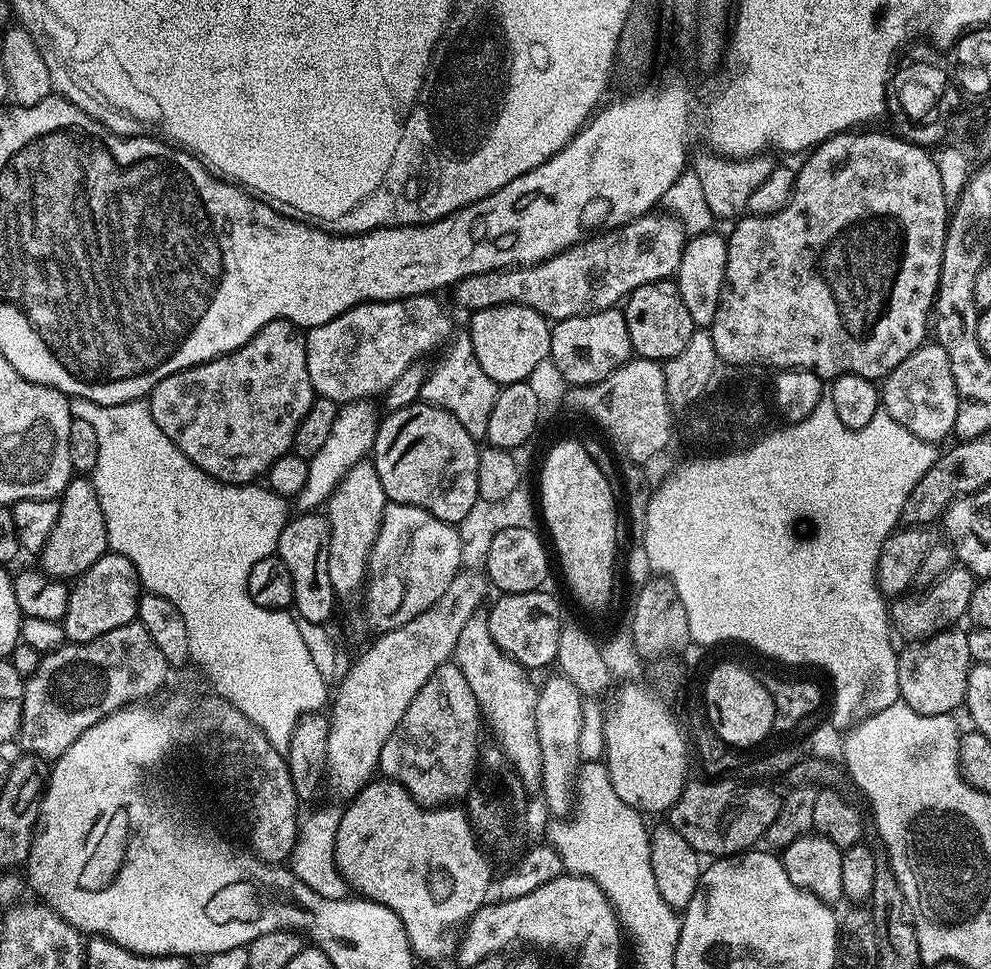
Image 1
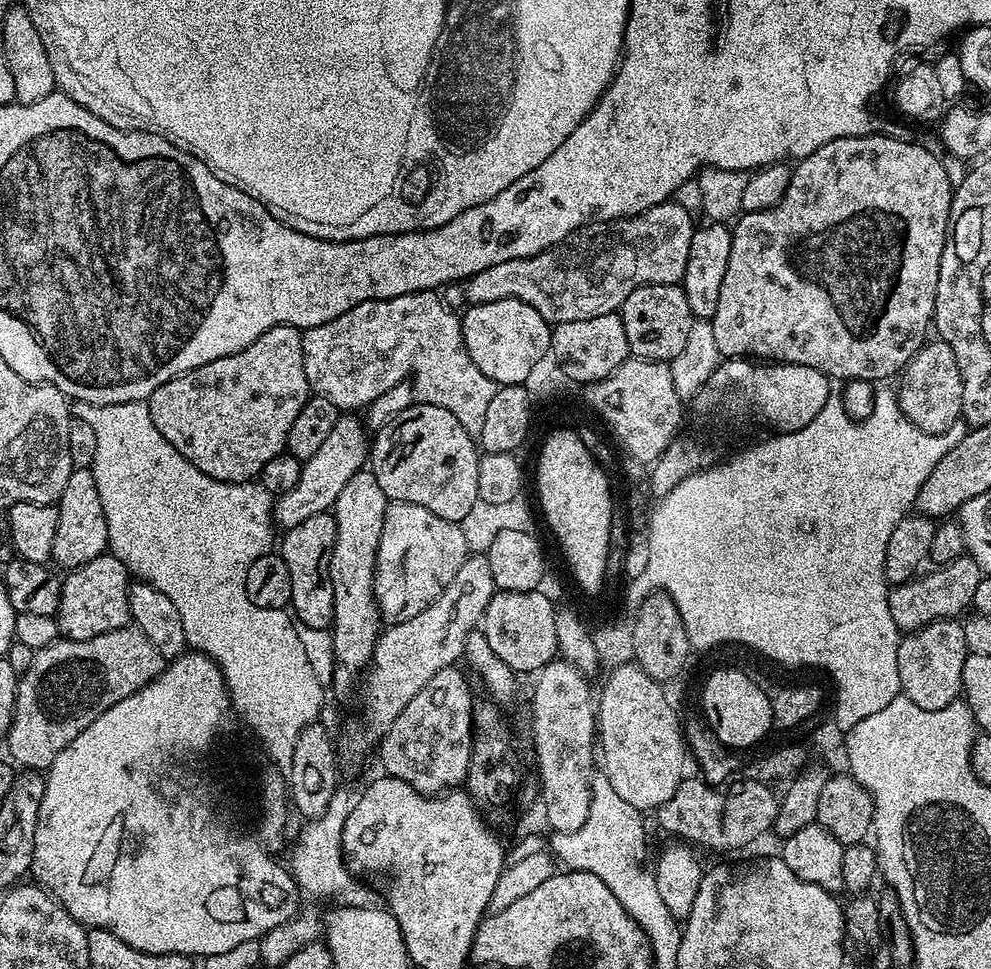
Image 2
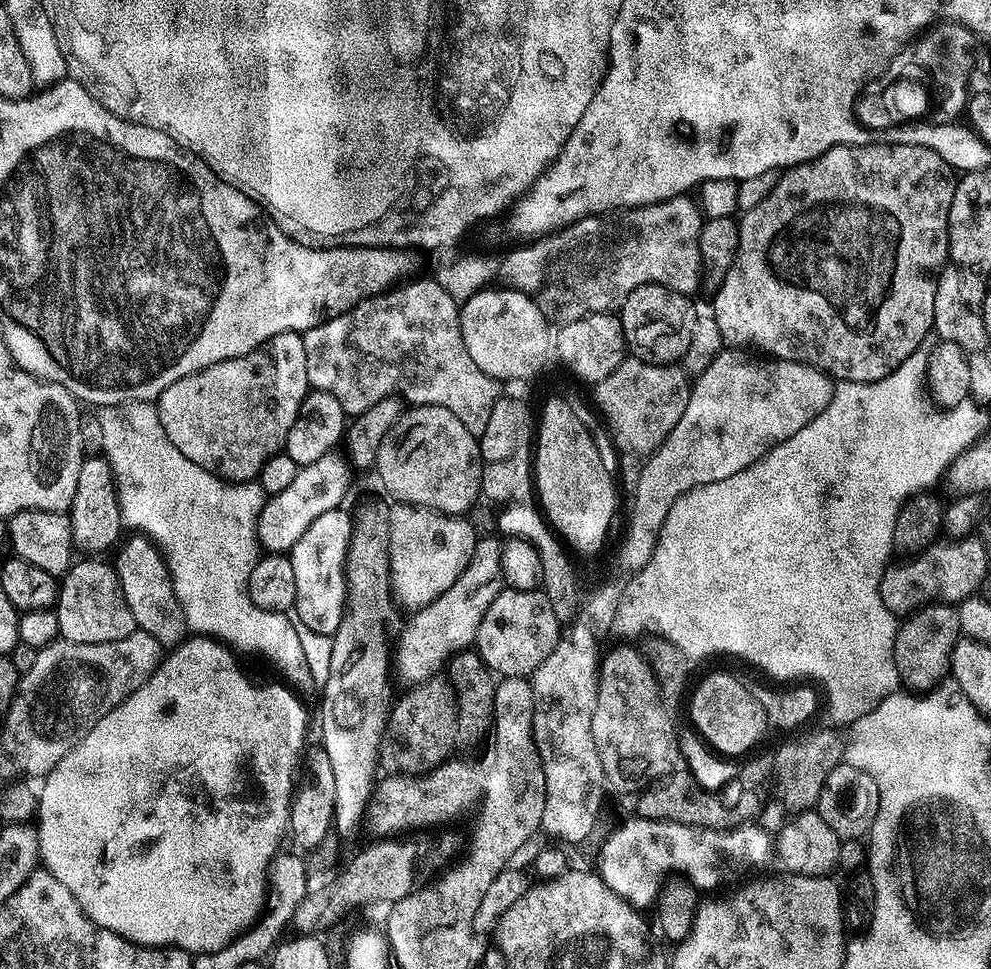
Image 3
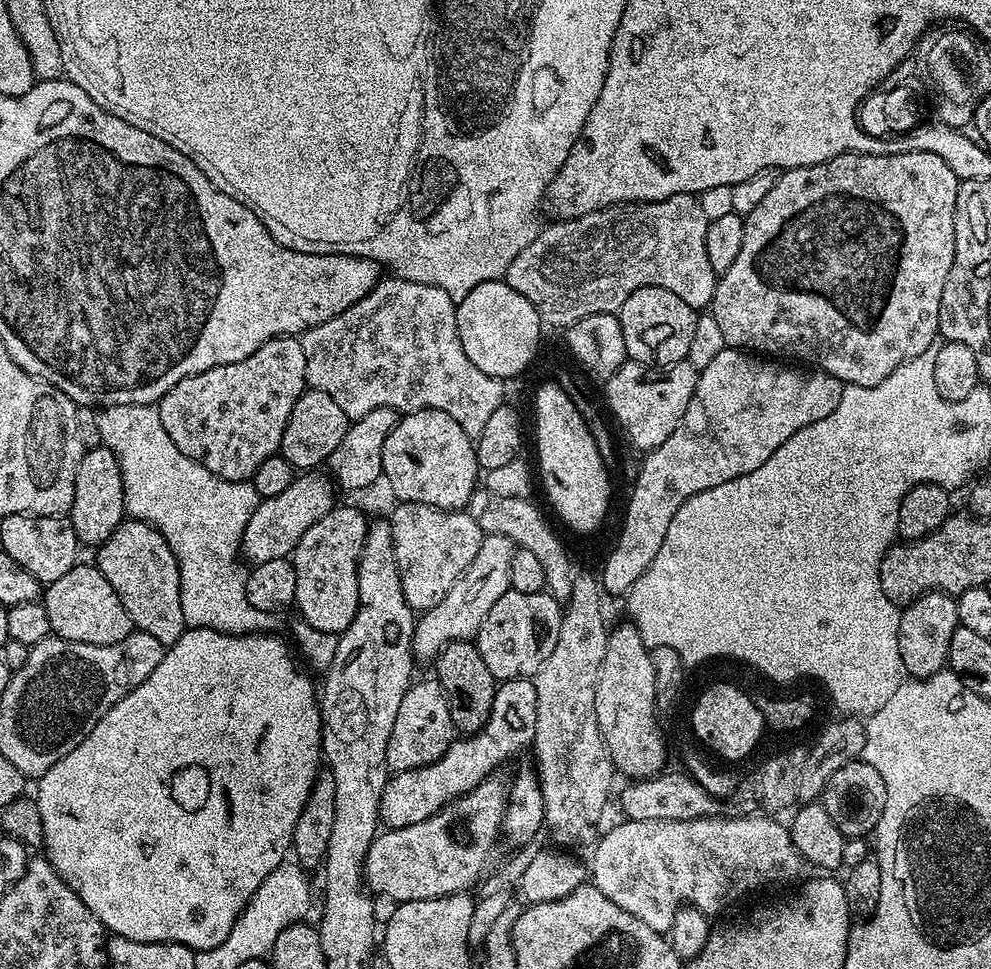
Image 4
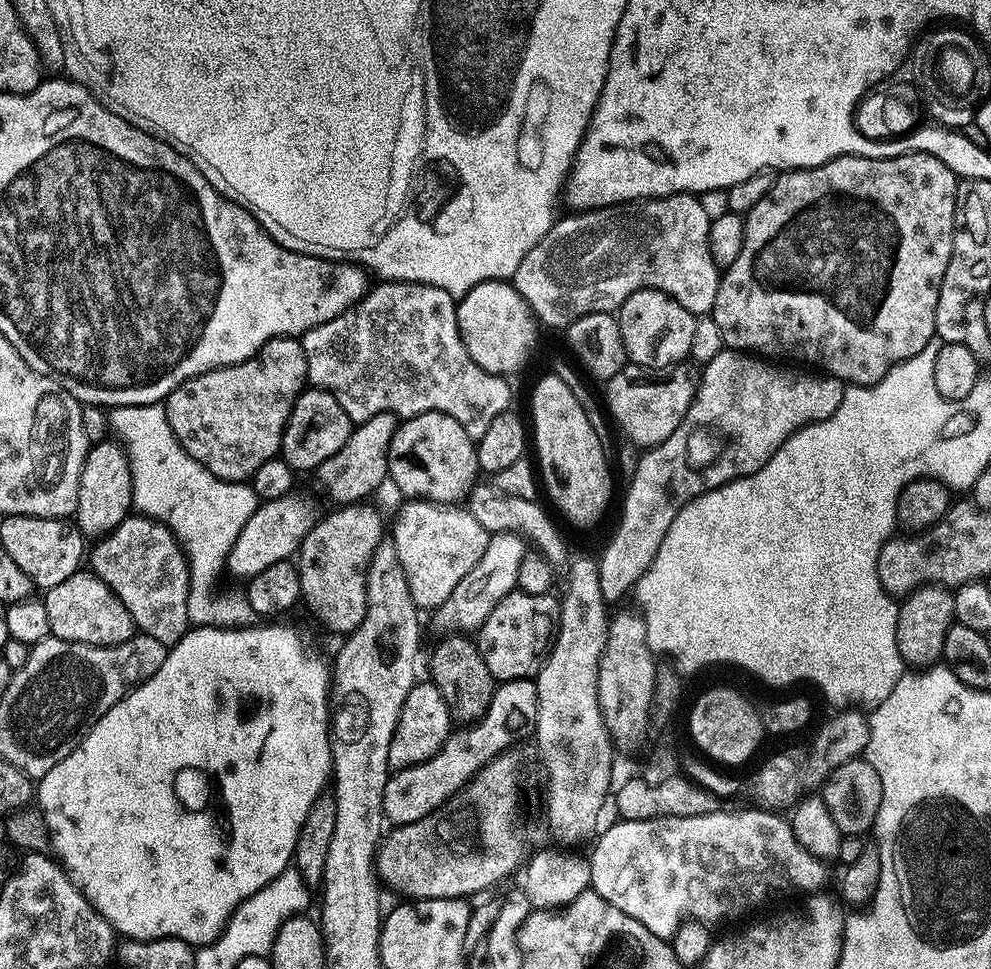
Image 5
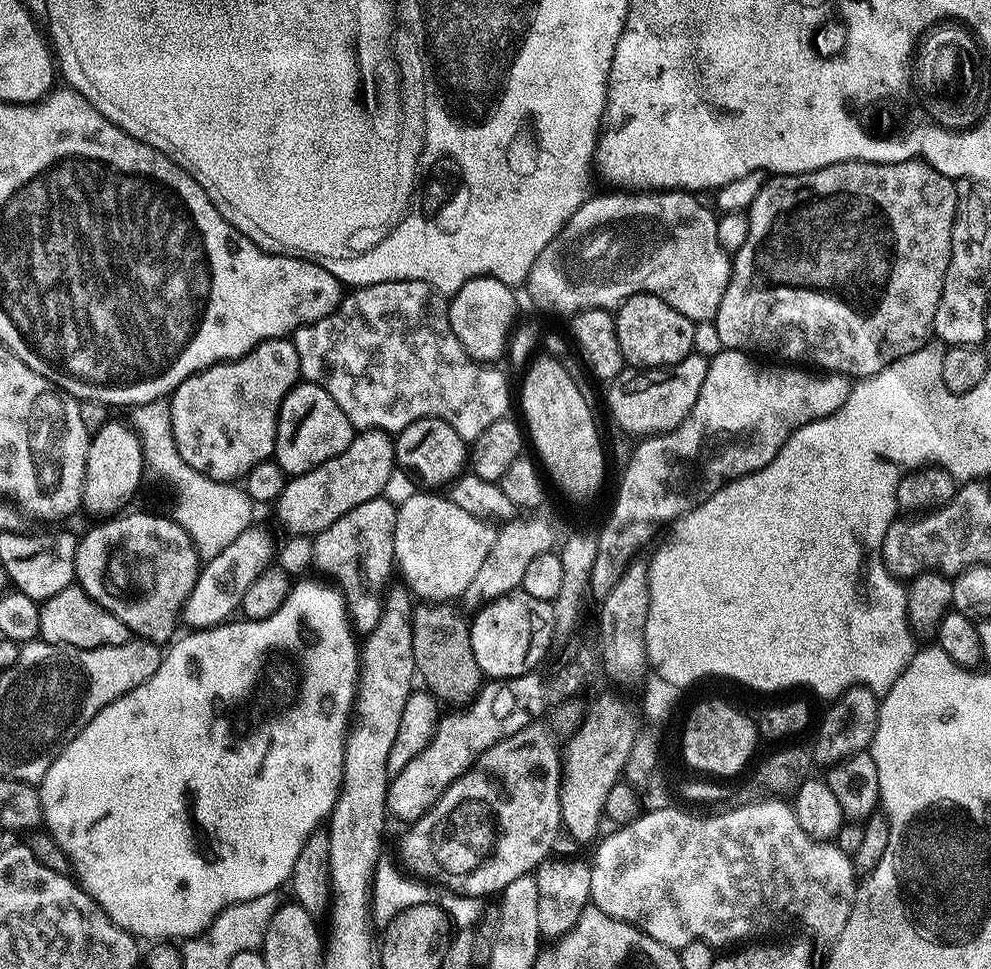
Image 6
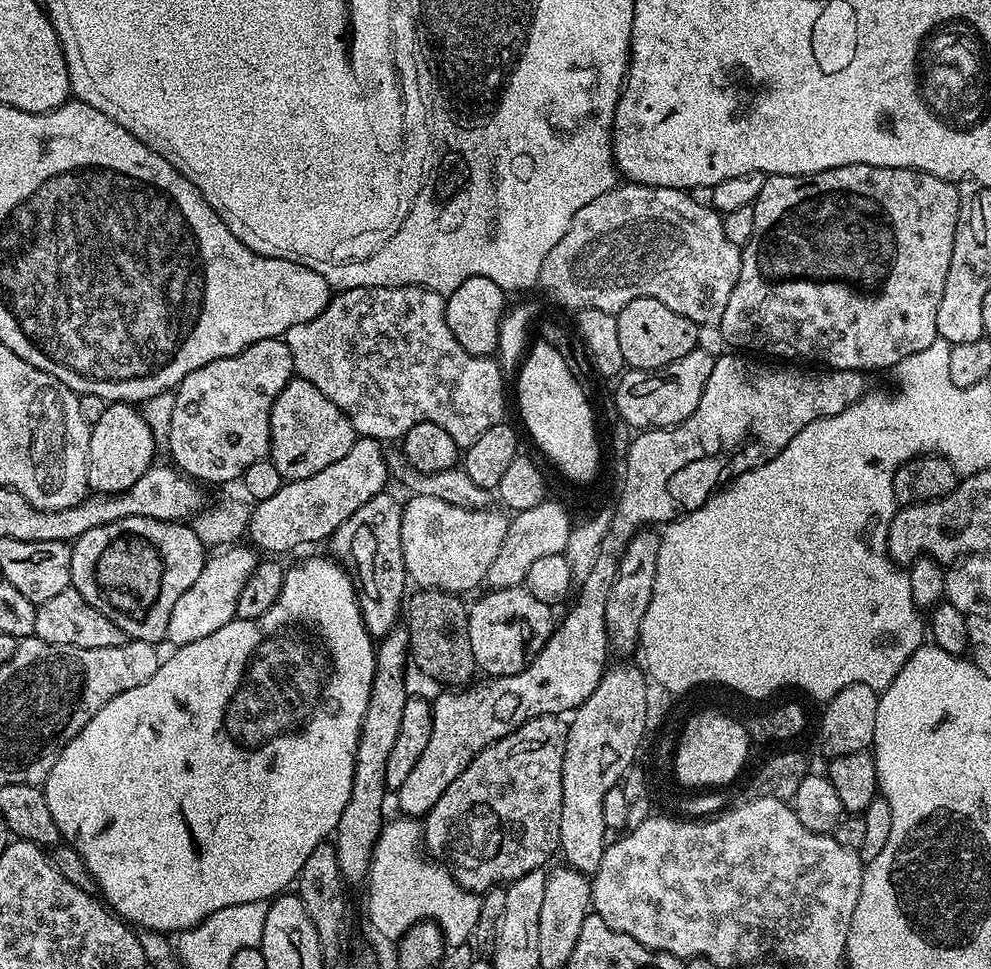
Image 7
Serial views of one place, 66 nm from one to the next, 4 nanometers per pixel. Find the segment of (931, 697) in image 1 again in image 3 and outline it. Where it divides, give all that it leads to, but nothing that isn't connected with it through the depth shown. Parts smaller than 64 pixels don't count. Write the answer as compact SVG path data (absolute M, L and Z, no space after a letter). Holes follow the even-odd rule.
M934 602L913 612L896 629L893 654L901 685L913 693L927 694L944 684L952 666L952 652L961 639L955 607Z

